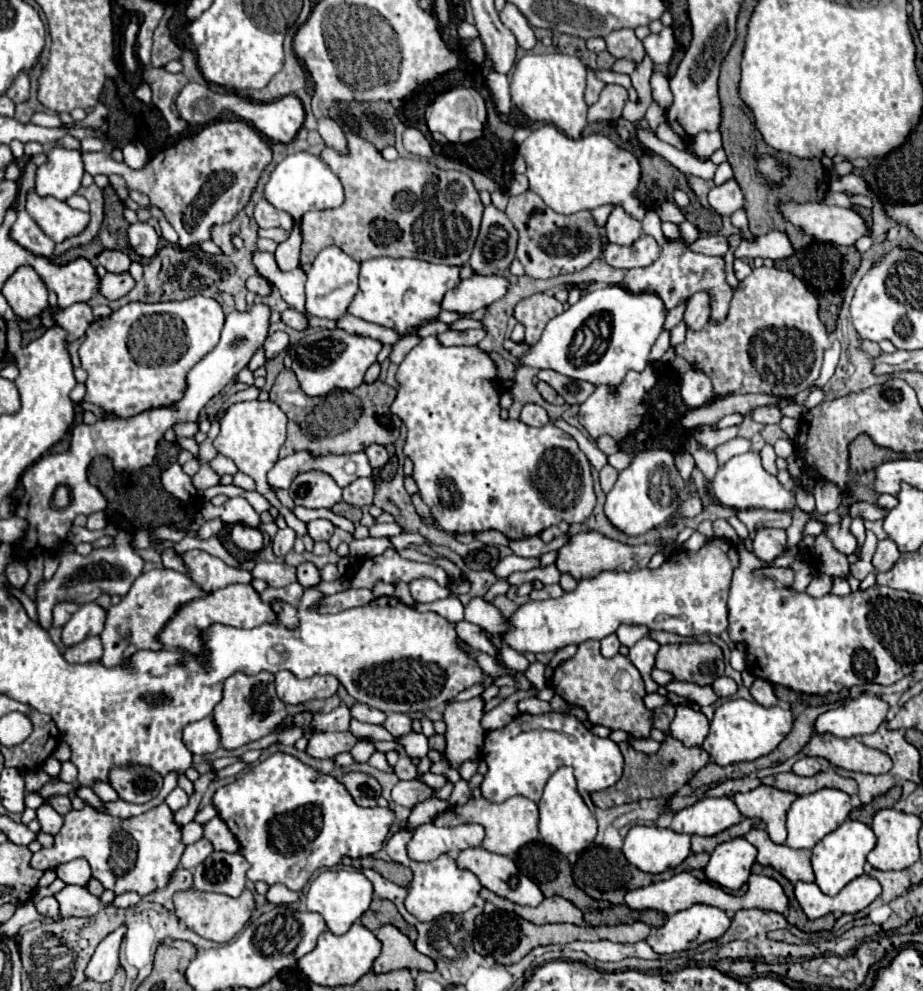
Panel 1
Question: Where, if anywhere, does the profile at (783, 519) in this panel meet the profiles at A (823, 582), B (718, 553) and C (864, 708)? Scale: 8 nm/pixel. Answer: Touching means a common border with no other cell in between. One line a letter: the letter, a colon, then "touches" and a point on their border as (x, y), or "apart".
A: apart
B: apart
C: apart

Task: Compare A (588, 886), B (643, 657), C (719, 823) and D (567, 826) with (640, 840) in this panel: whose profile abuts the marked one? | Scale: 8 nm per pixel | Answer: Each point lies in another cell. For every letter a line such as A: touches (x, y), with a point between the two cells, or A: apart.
A: touches (634, 864)
B: apart
C: touches (679, 832)
D: apart

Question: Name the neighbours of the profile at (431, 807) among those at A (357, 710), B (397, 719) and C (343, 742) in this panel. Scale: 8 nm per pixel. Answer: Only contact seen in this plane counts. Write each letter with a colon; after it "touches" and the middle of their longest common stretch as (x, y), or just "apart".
A: apart
B: apart
C: apart

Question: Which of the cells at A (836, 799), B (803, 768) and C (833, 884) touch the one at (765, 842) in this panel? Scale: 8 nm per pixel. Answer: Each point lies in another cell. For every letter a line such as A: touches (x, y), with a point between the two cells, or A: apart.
A: touches (797, 848)
B: apart
C: touches (811, 866)

